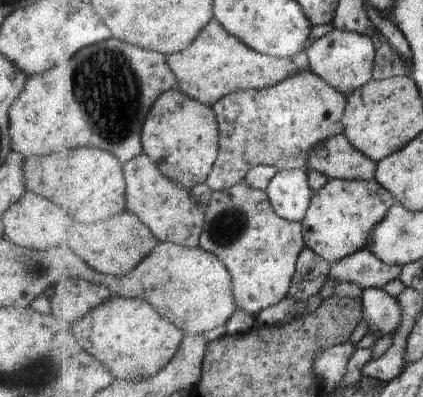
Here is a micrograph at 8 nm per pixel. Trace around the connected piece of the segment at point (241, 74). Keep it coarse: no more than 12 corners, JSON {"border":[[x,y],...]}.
{"border":[[215,17],[166,60],[209,106],[311,71],[306,51],[261,54]]}

